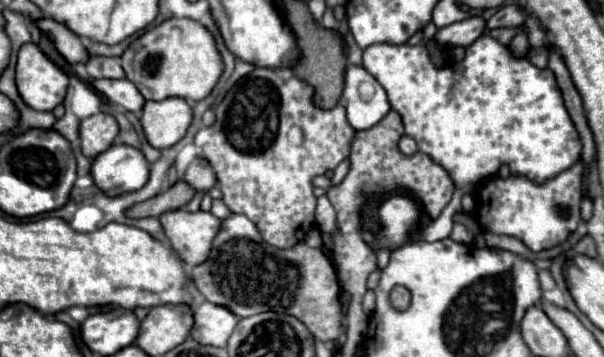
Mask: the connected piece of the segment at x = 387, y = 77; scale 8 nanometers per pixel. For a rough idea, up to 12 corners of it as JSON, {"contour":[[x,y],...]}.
{"contour":[[490,36],[434,68],[374,44],[364,68],[456,194],[502,162],[534,182],[580,158],[554,74]]}

